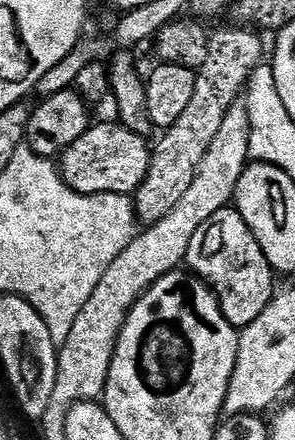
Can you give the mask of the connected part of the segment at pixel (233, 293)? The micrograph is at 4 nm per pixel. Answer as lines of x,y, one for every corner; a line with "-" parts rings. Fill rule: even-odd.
230,206
219,210
219,214
211,214
211,218
207,218
207,222
203,222
203,226
199,226
199,230
195,230
195,238
191,238
191,246
185,255
185,264
188,271
195,276
200,276
213,289
218,302
221,303
221,309
227,322
231,322
238,330
255,322
255,318
259,318
259,314
263,314
263,310
275,295
273,268
267,262
259,242
255,242
255,234
251,234
247,222
243,222
243,218
237,213
236,207

